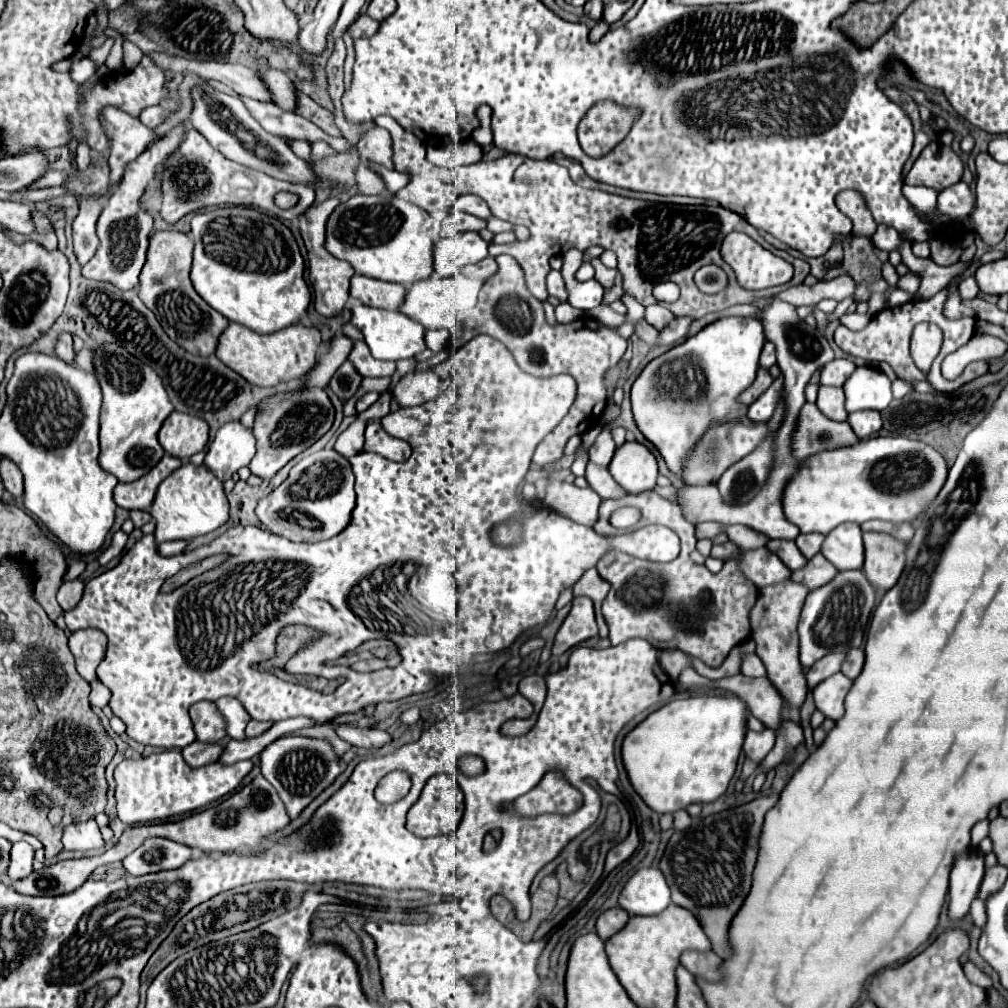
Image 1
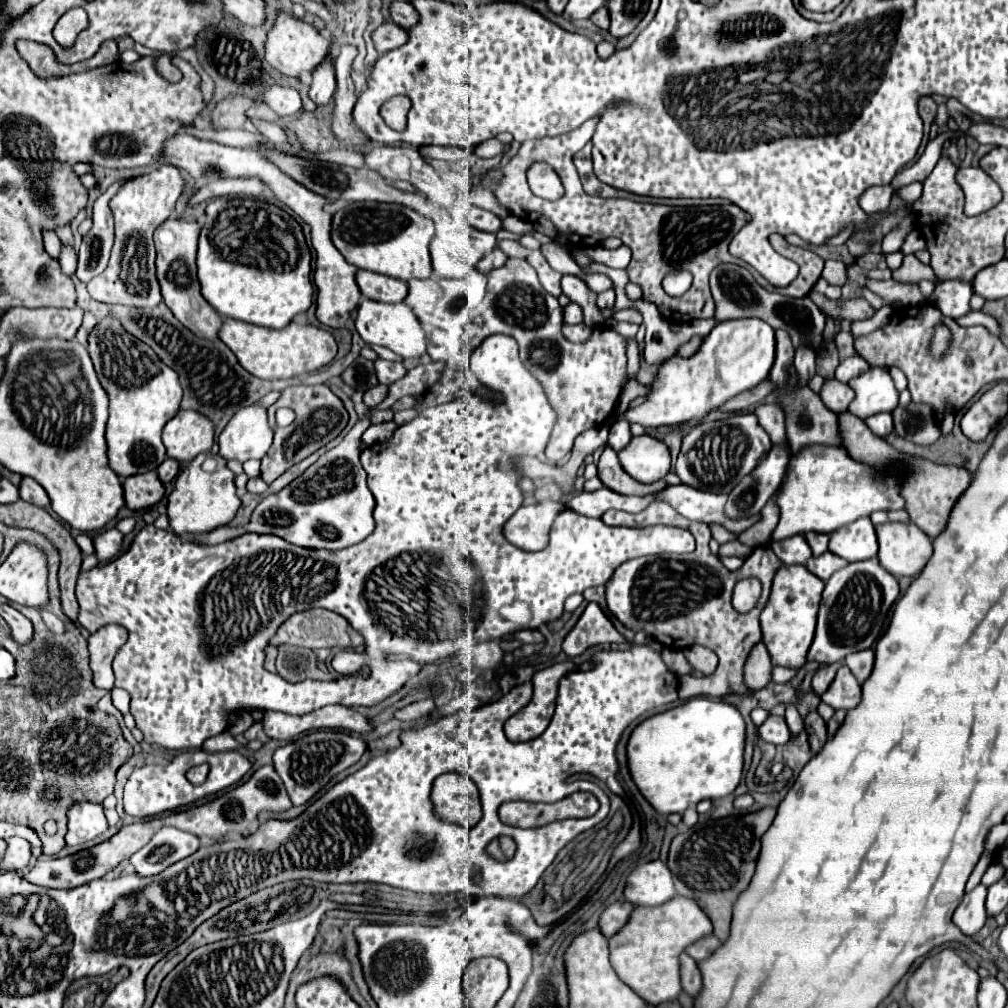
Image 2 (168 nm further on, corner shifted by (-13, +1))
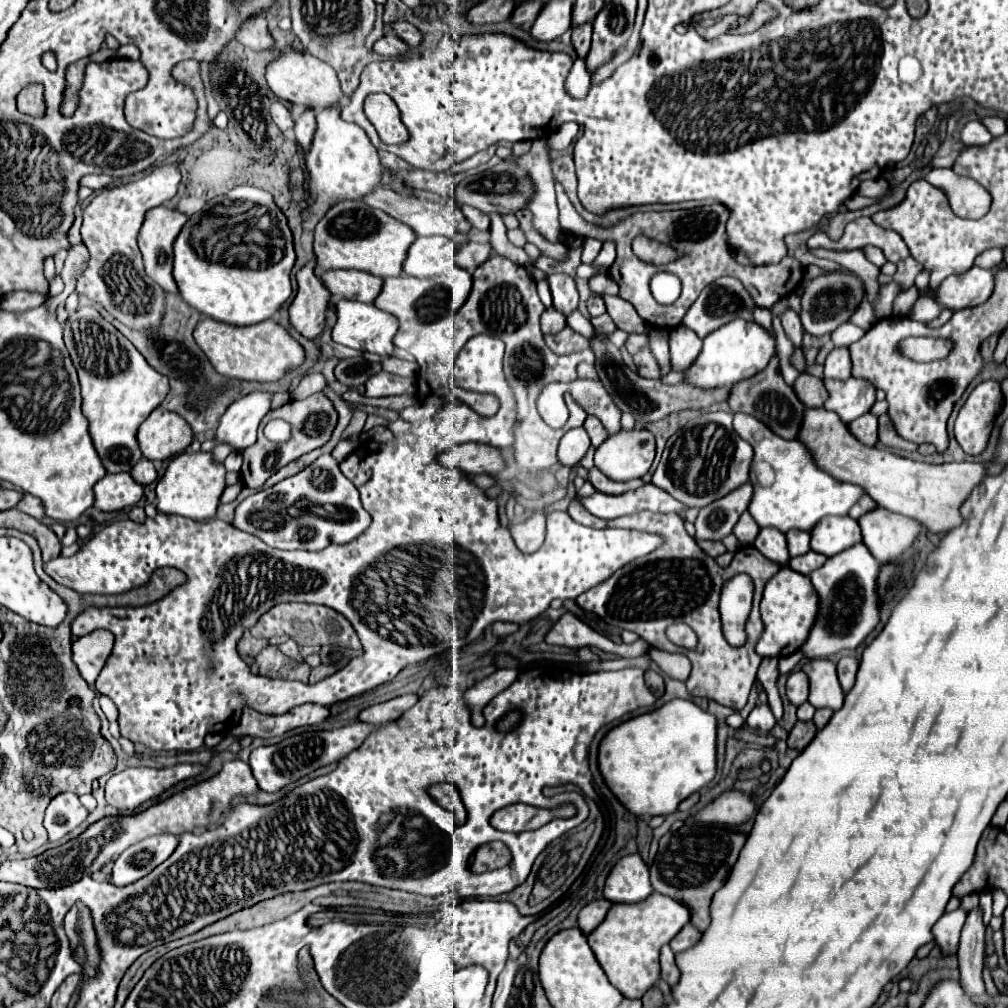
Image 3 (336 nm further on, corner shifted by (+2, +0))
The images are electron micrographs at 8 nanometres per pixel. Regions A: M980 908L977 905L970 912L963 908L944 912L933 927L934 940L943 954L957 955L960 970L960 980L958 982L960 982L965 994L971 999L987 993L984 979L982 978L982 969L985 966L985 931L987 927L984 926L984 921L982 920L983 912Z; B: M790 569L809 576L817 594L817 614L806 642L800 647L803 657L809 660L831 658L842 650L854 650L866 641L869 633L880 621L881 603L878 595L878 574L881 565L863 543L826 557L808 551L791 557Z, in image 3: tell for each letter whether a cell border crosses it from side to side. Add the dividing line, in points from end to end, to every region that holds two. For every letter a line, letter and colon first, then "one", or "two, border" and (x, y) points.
A: two, border (967, 912), (960, 931), (956, 953)
B: two, border (829, 558), (822, 566), (819, 566), (808, 575)

